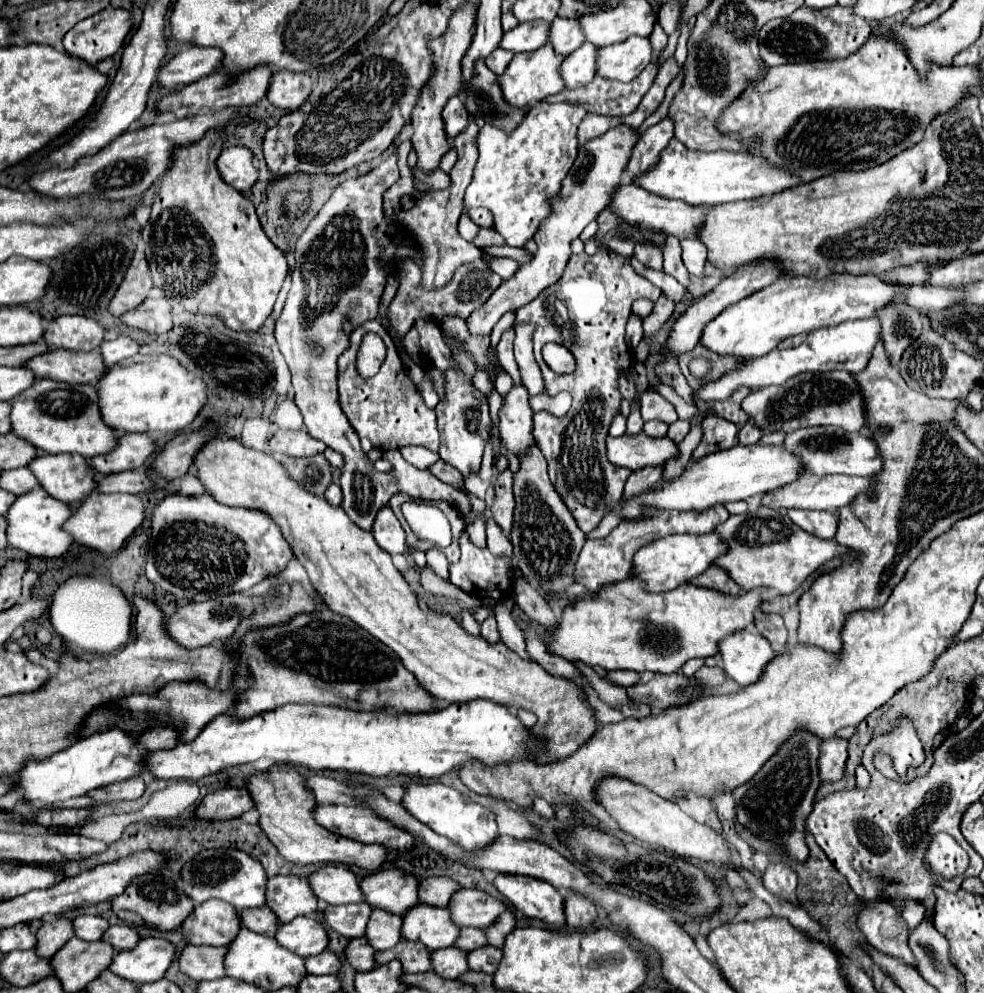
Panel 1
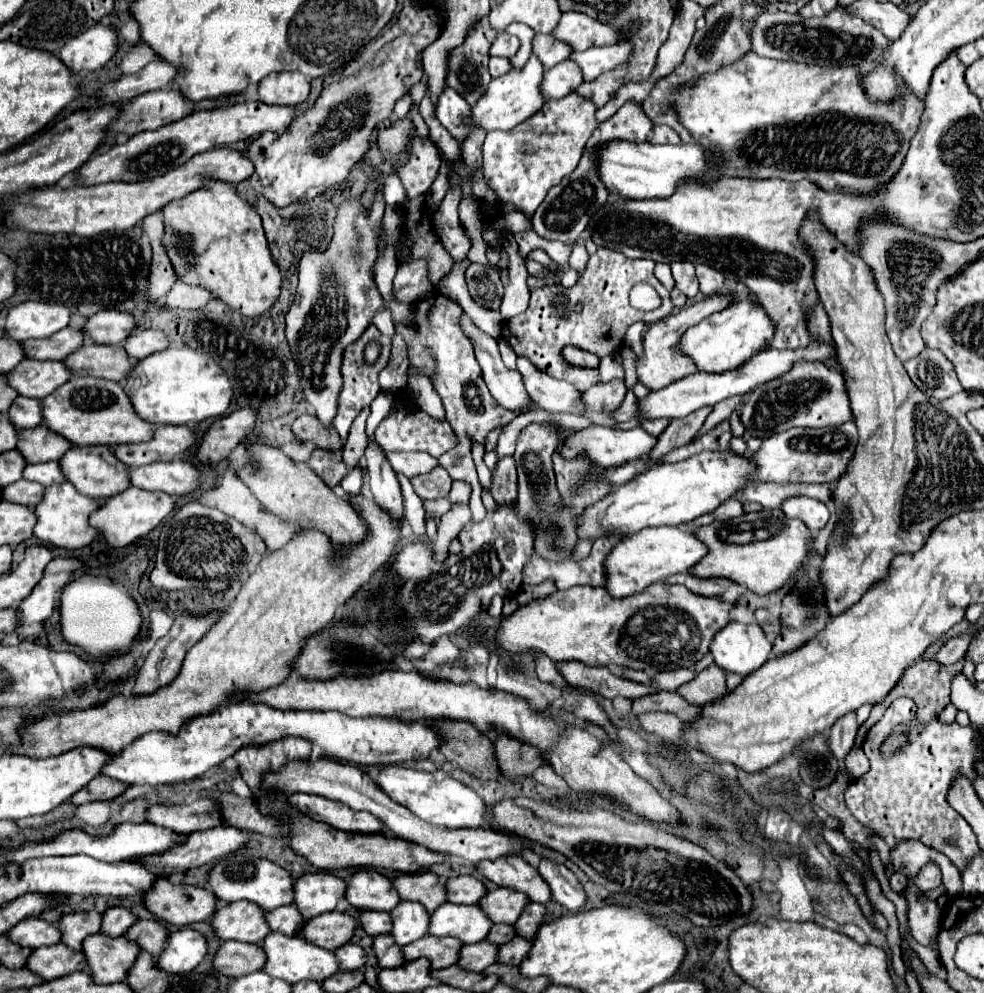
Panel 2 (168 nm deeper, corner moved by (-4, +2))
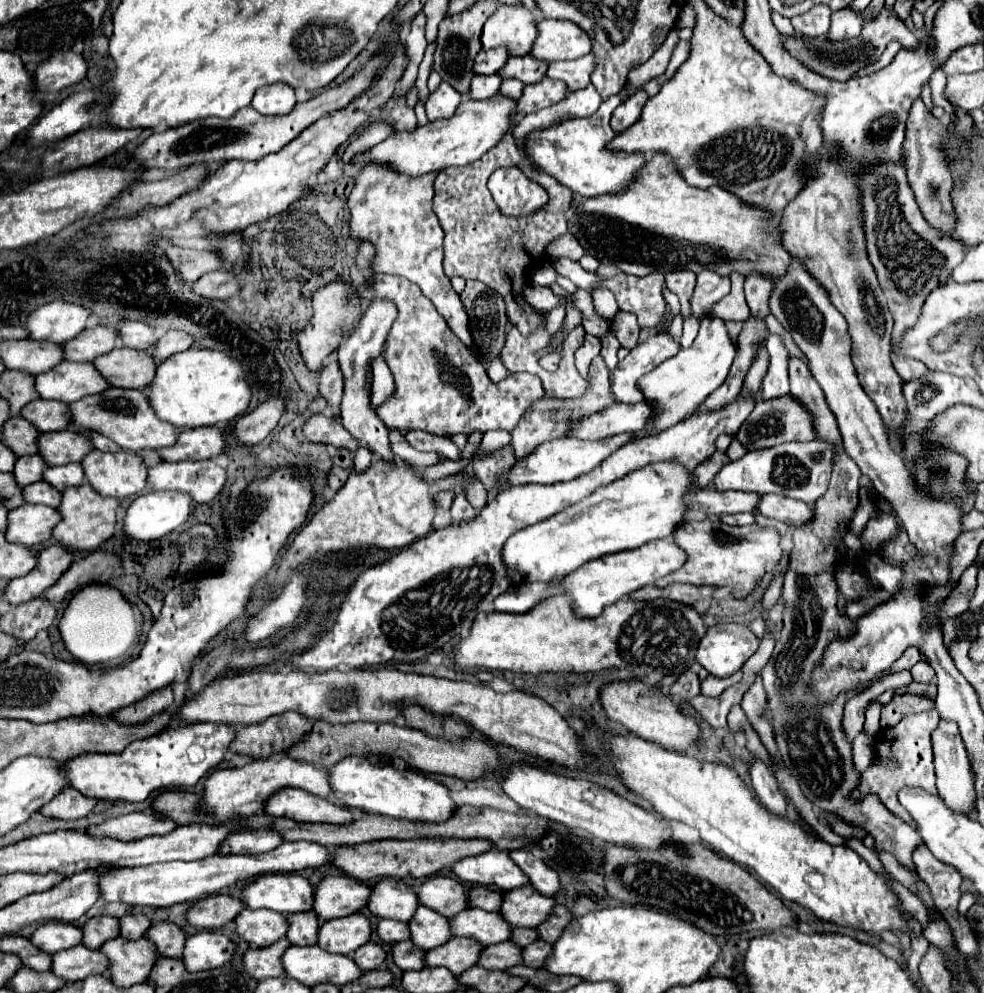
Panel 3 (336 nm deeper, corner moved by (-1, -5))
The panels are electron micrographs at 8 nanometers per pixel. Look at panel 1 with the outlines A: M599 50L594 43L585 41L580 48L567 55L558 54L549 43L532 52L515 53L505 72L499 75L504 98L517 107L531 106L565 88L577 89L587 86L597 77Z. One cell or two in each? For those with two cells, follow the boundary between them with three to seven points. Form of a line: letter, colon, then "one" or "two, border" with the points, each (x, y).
A: two, border (566, 55), (560, 69), (565, 87)

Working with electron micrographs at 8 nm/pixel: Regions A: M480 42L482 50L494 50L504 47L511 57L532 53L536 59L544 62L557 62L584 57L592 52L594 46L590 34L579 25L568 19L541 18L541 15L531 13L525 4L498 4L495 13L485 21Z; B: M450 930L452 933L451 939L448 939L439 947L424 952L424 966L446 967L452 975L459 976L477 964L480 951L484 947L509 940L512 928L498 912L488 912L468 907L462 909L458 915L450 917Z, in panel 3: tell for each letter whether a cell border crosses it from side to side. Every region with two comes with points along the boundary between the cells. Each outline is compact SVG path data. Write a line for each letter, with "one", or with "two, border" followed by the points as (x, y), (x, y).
A: two, border (541, 18), (536, 24), (538, 34), (531, 45), (530, 51)
B: two, border (452, 936), (474, 938), (483, 947)

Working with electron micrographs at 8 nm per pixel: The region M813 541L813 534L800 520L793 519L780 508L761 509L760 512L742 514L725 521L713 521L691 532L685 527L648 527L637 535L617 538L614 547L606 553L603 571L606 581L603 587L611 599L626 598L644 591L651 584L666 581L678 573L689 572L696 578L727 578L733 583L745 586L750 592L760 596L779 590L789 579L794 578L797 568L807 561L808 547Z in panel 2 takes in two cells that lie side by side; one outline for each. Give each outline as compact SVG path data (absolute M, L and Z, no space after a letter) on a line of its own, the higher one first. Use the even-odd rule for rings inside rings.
M780 508L761 509L760 512L745 513L742 514L742 516L737 516L737 518L730 520L713 521L708 525L702 525L693 529L691 533L696 537L696 539L703 542L707 546L707 553L705 556L703 556L703 558L701 558L701 560L689 571L692 576L701 579L727 578L733 583L745 586L750 592L760 596L779 590L789 579L794 578L797 568L801 568L801 566L807 561L806 556L808 553L808 547L810 546L811 541L813 541L813 534L809 531L808 527L806 527L800 520L786 516Z
M648 527L637 535L617 538L614 547L606 553L603 571L606 581L603 587L611 599L626 598L644 591L651 584L666 581L678 573L689 572L707 553L707 546L685 527Z

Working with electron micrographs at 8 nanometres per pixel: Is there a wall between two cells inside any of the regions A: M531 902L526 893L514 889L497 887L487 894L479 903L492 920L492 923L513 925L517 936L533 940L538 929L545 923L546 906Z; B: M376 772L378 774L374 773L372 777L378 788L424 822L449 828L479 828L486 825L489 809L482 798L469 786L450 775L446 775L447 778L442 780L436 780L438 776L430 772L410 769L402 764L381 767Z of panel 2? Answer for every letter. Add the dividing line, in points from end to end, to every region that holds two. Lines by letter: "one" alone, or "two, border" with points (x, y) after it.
A: two, border (531, 902), (524, 907), (519, 917), (512, 924)
B: one

